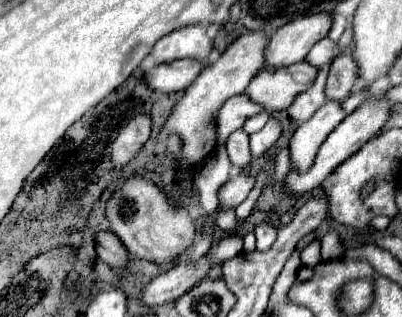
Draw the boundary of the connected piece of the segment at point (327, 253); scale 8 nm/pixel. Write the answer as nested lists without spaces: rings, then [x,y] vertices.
[[[327,232],[323,238],[321,238],[321,258],[323,260],[335,260],[335,258],[341,258],[345,252],[343,244],[339,242],[339,236],[333,234],[333,232]]]

